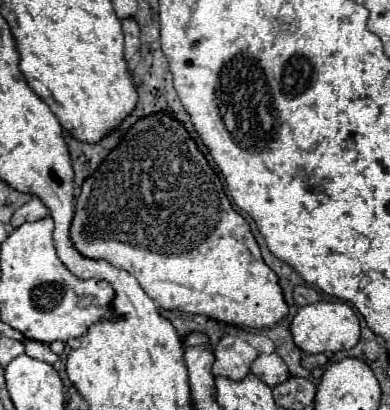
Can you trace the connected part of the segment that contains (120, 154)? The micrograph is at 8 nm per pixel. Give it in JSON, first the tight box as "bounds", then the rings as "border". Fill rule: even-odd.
{"bounds":[73,114,287,328],"border":[[[153,114],[147,118],[141,118],[121,140],[121,144],[105,158],[105,162],[95,170],[93,176],[89,176],[83,184],[81,196],[77,200],[77,208],[75,208],[75,218],[73,218],[73,244],[75,248],[87,256],[87,258],[103,258],[107,262],[111,262],[117,268],[127,270],[129,274],[133,274],[137,278],[137,282],[141,284],[141,288],[165,310],[175,310],[181,308],[187,314],[203,314],[209,316],[213,320],[225,322],[225,324],[243,324],[243,326],[251,326],[251,328],[271,328],[275,326],[279,320],[283,320],[287,316],[287,304],[283,300],[283,292],[279,288],[277,276],[275,272],[263,262],[263,260],[255,260],[247,248],[247,238],[251,236],[249,224],[247,220],[237,214],[231,208],[231,202],[227,204],[227,196],[225,190],[221,186],[219,176],[213,172],[213,168],[207,164],[205,156],[197,150],[195,142],[191,140],[191,136],[185,132],[183,124],[179,124],[177,120],[173,120],[169,114]]]}

